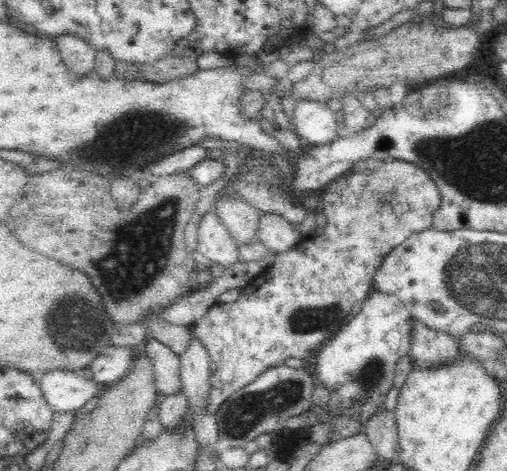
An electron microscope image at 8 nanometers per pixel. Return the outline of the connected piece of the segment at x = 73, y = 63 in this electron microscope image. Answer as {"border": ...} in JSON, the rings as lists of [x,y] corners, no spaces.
{"border":[[[61,35],[53,37],[61,60],[67,66],[67,69],[75,75],[89,74],[94,68],[97,50],[93,49],[87,41],[73,35]]]}

